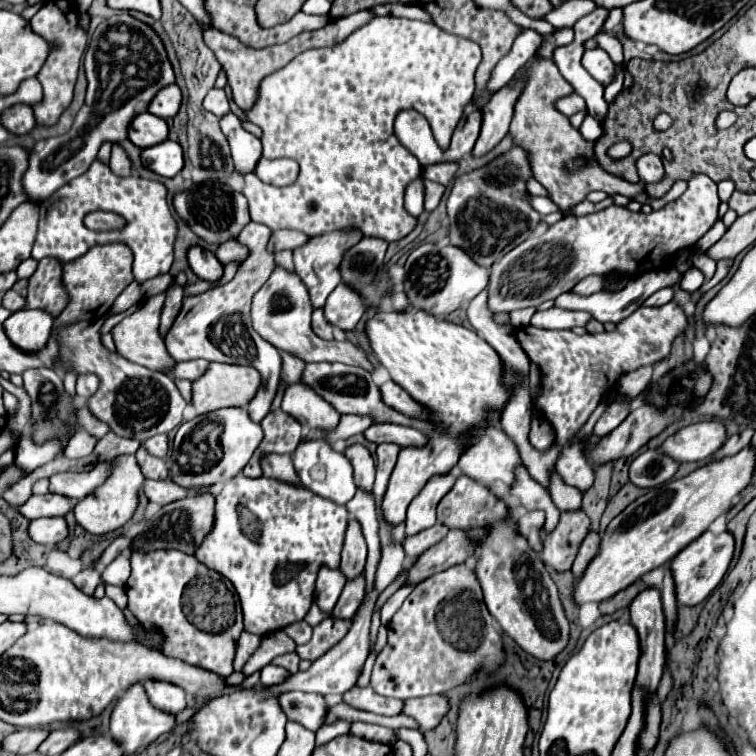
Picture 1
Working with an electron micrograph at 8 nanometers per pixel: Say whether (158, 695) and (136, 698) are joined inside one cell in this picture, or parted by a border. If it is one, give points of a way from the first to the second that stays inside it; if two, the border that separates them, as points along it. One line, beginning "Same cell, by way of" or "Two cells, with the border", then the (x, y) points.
Two cells, with the border (144, 685), (144, 690), (147, 694), (147, 699), (159, 711), (175, 715)

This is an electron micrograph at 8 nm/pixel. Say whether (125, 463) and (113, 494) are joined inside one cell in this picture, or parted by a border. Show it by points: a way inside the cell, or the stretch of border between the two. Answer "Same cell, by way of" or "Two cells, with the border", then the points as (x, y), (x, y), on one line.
Same cell, by way of (124, 479)

